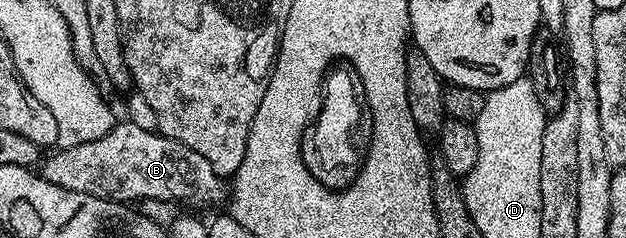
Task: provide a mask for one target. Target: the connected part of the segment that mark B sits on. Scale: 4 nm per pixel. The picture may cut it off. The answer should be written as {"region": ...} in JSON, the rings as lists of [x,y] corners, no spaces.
{"region":[[[126,119],[112,125],[101,139],[59,147],[55,151],[52,157],[42,158],[41,176],[49,183],[81,195],[107,197],[110,201],[124,203],[157,199],[172,203],[188,201],[191,205],[211,205],[223,197],[224,178],[215,174],[209,159],[185,147],[185,143],[177,143],[177,139],[142,129]]]}

